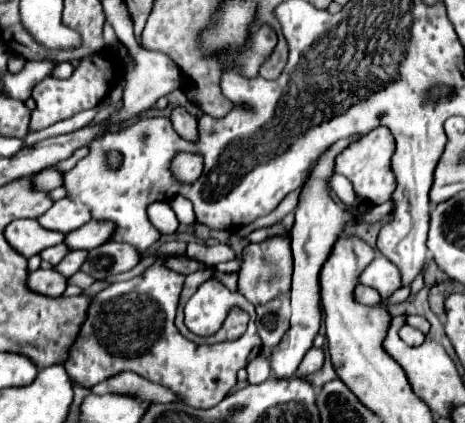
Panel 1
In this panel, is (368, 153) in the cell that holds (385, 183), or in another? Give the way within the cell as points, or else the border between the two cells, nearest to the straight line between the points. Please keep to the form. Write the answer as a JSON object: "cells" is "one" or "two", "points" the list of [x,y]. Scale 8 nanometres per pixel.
{"cells":"one","points":[[383,186]]}

